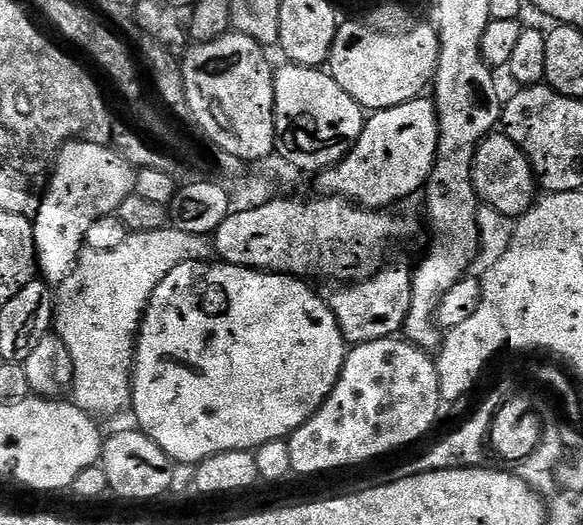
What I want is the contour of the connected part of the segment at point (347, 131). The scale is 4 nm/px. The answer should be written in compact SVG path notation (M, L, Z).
M282 63L282 66L277 66L274 69L274 148L277 156L288 159L288 162L295 164L300 171L306 171L306 169L321 171L335 165L337 161L341 161L346 156L346 152L350 150L355 139L362 133L363 124L364 110L362 105L356 103L356 99L352 99L352 95L348 95L348 91L344 91L344 87L340 87L340 83L336 83L336 79L332 79L329 72L323 71L318 67L293 63Z

